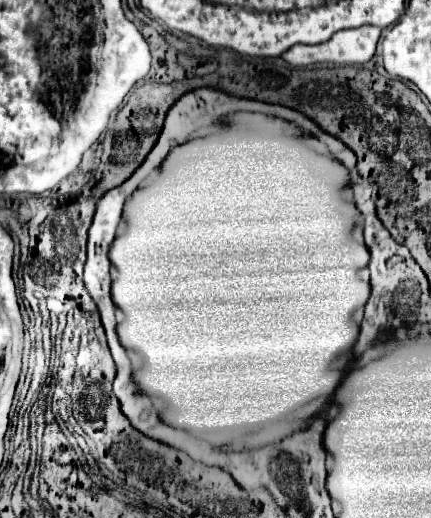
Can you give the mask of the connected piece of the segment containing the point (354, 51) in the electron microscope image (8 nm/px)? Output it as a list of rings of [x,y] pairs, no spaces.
[[[362,26],[354,30],[340,30],[328,42],[306,46],[296,44],[282,54],[282,58],[292,66],[308,66],[308,64],[366,64],[374,52],[376,42],[380,38],[380,28],[376,26]]]

